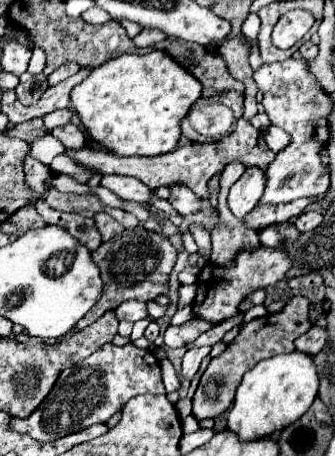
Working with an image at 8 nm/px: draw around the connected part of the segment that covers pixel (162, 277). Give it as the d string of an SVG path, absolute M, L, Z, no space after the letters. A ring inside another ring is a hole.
M139 225L131 231L125 231L119 237L113 237L111 241L99 245L99 249L95 249L91 253L91 259L99 265L99 271L103 277L103 295L97 301L97 305L91 309L91 313L87 313L79 321L79 325L75 325L73 331L85 329L93 321L97 321L105 311L117 309L123 301L129 301L129 299L155 301L155 297L167 295L169 293L169 275L175 267L177 249L169 243L169 239L165 235L147 231L143 225Z

